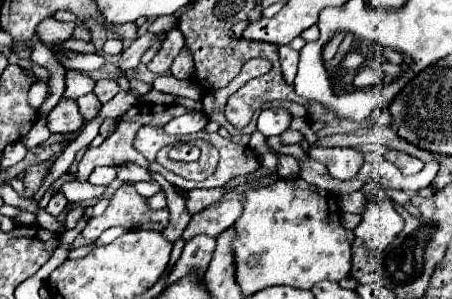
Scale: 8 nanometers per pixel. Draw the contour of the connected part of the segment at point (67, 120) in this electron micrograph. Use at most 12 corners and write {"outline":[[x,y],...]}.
{"outline":[[60,100],[48,114],[52,134],[84,126],[78,104]]}

